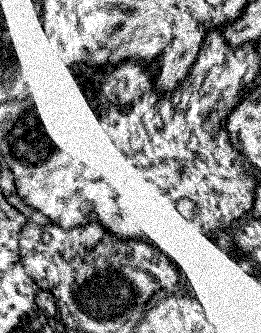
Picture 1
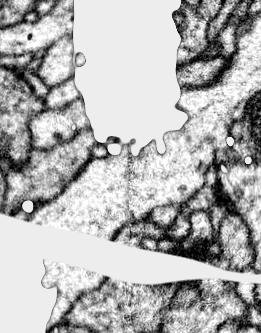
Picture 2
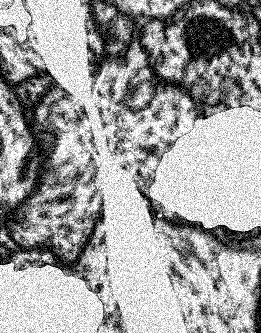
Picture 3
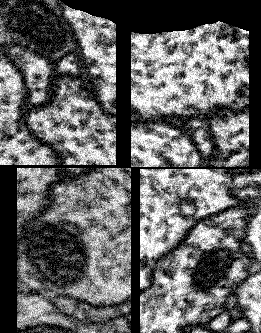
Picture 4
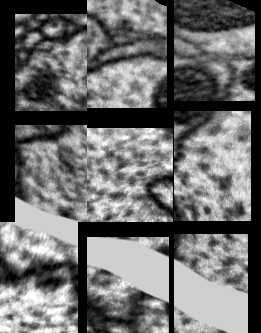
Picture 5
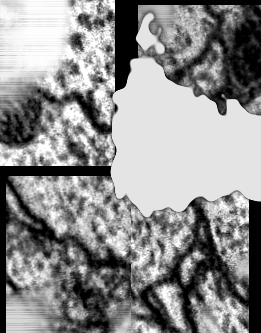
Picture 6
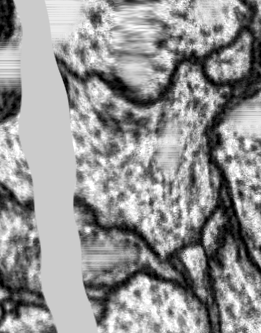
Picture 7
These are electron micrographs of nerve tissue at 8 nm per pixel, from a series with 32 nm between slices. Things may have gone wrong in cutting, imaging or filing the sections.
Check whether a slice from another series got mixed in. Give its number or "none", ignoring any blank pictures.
2

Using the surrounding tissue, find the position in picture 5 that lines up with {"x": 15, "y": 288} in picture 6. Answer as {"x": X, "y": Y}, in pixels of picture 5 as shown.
{"x": 69, "y": 36}

